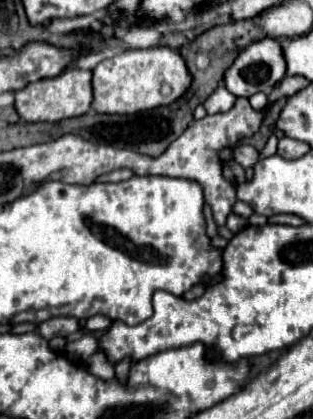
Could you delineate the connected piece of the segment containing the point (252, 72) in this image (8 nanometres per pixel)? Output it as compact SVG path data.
M267 37L239 53L223 83L237 97L251 97L259 91L269 93L285 77L285 71L287 63L281 43Z

